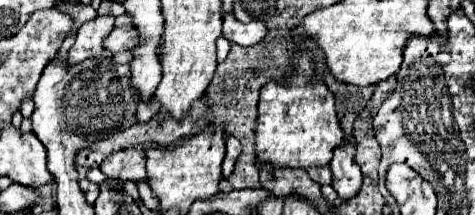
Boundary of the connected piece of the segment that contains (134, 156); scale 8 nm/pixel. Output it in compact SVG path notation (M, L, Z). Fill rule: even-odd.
M143 146L129 148L129 150L117 150L111 154L111 158L105 158L99 166L101 172L109 178L121 178L139 182L145 180L145 150Z

